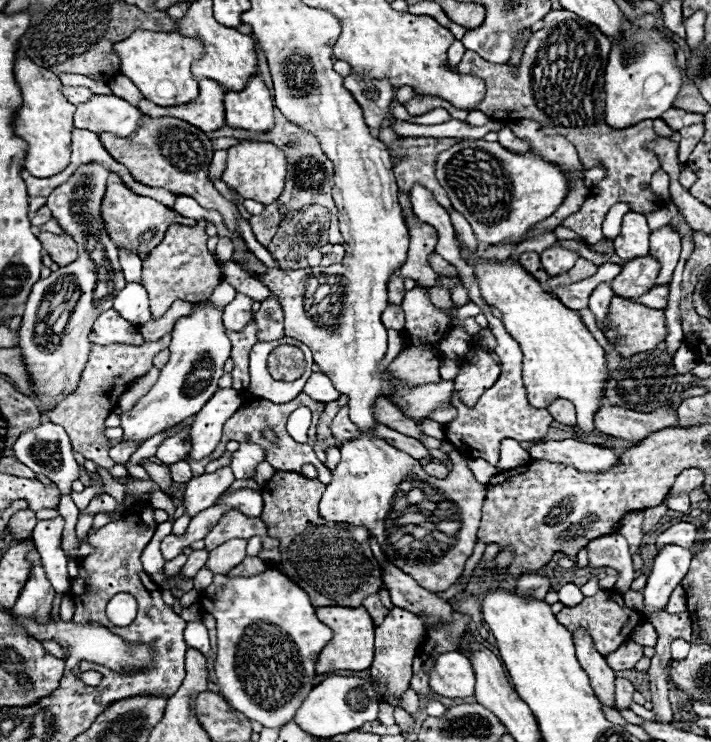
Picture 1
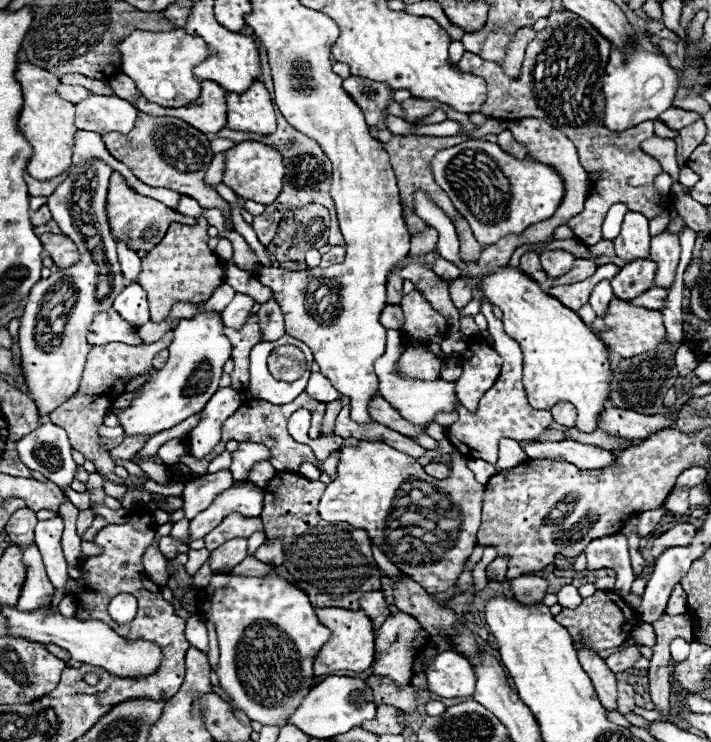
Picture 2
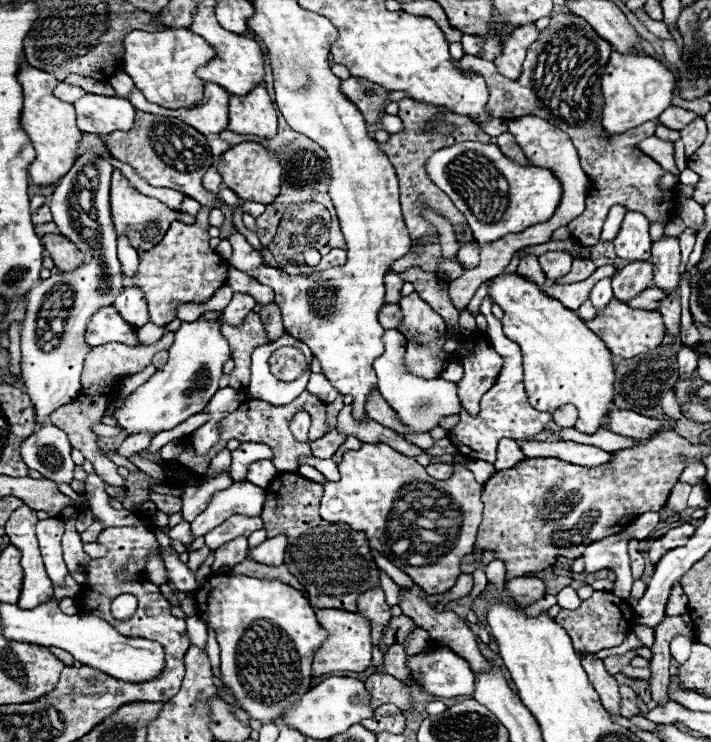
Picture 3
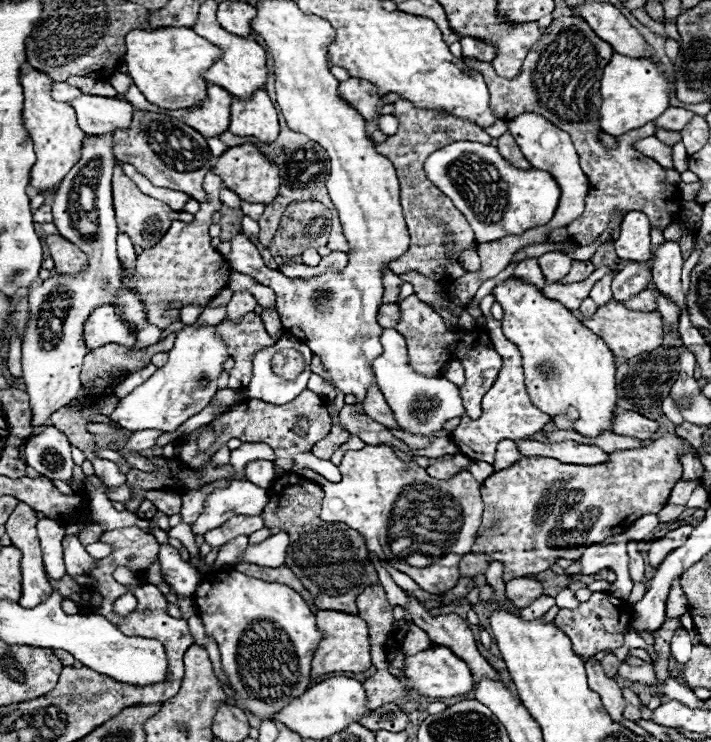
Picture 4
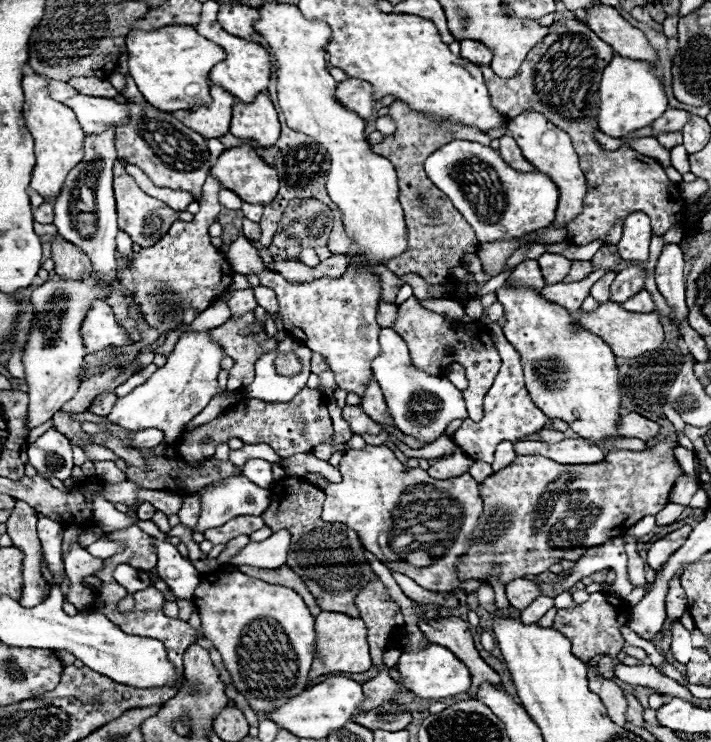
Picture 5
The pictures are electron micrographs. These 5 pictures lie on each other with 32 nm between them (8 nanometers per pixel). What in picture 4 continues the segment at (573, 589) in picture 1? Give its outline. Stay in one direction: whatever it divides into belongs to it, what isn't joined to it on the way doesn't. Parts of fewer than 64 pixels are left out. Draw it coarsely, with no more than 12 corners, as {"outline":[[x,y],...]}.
{"outline":[[570,588],[556,596],[556,606],[578,608],[578,600]]}

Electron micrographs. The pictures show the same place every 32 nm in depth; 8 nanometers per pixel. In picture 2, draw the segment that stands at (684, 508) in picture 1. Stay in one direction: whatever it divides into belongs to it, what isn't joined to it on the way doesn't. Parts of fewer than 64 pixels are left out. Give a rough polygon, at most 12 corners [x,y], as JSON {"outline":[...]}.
{"outline":[[682,490],[666,498],[670,512],[684,514],[690,508],[688,494]]}

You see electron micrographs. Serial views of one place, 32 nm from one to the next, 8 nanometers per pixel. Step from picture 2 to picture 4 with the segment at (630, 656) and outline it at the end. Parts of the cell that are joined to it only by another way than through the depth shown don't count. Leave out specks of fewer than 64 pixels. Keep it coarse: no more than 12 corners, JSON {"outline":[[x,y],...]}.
{"outline":[[614,654],[604,656],[602,668],[614,676],[626,660],[618,660]]}

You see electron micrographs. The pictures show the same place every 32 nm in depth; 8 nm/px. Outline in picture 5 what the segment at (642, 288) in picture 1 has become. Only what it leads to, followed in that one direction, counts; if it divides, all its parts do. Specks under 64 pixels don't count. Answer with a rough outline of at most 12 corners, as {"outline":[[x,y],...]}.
{"outline":[[628,266],[616,274],[610,300],[626,302],[646,284],[646,268]]}

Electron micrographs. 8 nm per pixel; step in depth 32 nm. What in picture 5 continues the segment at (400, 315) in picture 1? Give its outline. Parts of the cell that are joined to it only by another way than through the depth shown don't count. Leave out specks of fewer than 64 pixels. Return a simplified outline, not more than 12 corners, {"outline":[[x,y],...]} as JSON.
{"outline":[[378,304],[378,324],[392,326],[398,318],[396,304]]}

